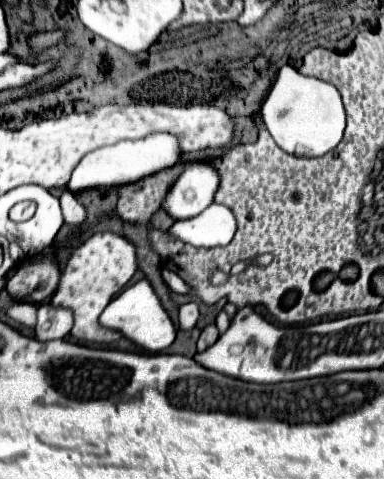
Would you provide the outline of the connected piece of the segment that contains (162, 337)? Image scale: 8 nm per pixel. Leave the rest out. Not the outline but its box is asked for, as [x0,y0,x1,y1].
[103,279,177,353]

